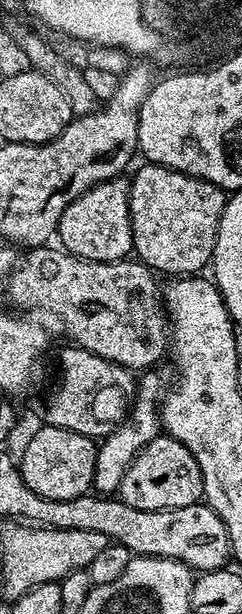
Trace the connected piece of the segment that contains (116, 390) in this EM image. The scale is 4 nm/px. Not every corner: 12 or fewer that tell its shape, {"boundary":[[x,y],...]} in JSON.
{"boundary":[[75,343],[43,424],[102,439],[126,419],[137,378]]}

